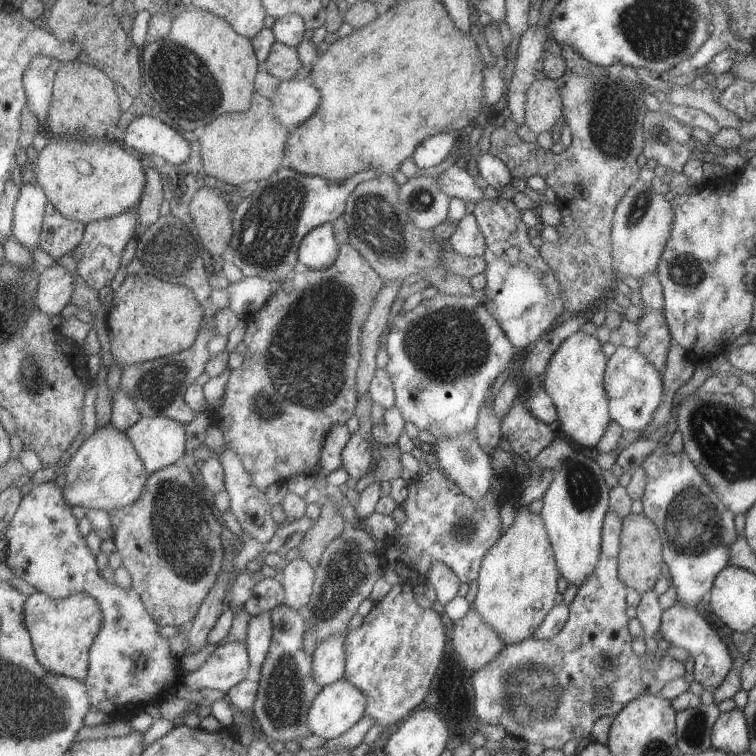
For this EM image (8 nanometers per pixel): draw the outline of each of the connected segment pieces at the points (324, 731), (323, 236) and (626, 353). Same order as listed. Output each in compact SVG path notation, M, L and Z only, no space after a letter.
M347 677L324 687L309 713L313 734L332 740L350 732L367 715L369 699Z
M329 222L316 228L304 240L299 258L309 269L328 269L339 260L341 246L335 224Z
M617 347L616 352L608 358L604 389L610 400L612 421L620 424L623 430L633 432L644 432L652 424L654 414L664 398L663 378L660 377L658 370L647 362L640 352L632 348Z

